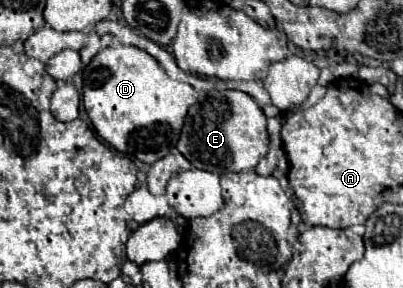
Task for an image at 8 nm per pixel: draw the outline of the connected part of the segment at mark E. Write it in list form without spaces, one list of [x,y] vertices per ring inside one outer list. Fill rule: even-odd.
[[[214,90],[198,96],[198,104],[188,110],[176,148],[192,168],[220,176],[224,172],[252,170],[266,154],[268,144],[270,140],[262,108],[238,90]]]

